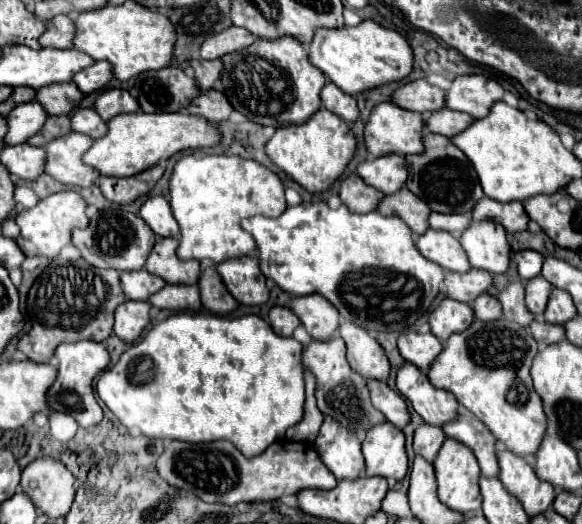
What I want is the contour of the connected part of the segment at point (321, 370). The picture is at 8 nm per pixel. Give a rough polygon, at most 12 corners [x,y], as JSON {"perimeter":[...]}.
{"perimeter":[[334,335],[304,345],[324,415],[364,433],[384,421]]}

